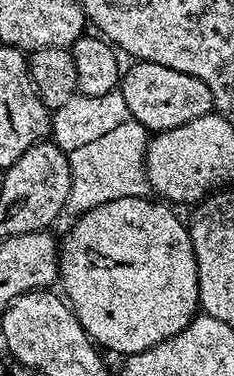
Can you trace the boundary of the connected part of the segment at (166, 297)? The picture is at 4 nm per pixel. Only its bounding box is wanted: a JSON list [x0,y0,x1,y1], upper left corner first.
[59,196,199,356]

